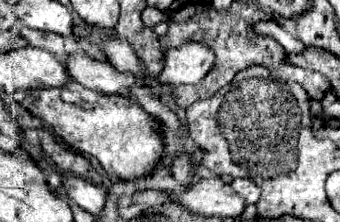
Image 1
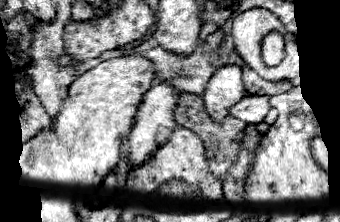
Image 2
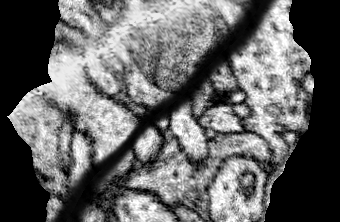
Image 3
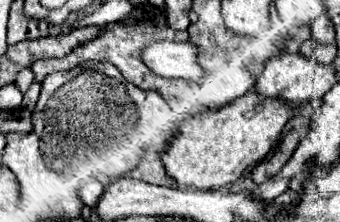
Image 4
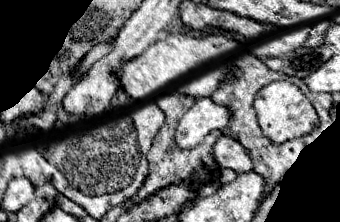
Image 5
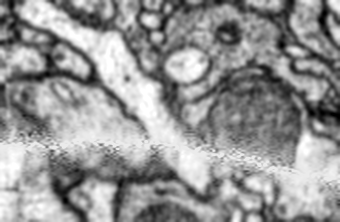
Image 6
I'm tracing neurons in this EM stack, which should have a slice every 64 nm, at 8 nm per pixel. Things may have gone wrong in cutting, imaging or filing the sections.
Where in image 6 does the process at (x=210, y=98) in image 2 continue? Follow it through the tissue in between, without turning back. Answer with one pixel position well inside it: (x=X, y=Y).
(x=186, y=66)

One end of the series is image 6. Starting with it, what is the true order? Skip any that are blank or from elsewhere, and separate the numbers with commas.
6, 1, 4, 5, 3, 2

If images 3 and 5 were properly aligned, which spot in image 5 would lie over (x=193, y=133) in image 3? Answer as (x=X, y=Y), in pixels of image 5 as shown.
(x=224, y=117)

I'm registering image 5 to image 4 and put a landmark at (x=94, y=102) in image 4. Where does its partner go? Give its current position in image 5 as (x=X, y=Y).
(x=106, y=158)

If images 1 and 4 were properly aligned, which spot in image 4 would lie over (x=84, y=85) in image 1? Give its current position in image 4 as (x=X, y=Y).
(x=249, y=88)

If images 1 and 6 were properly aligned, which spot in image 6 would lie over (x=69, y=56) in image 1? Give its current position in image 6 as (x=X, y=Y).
(x=59, y=53)

